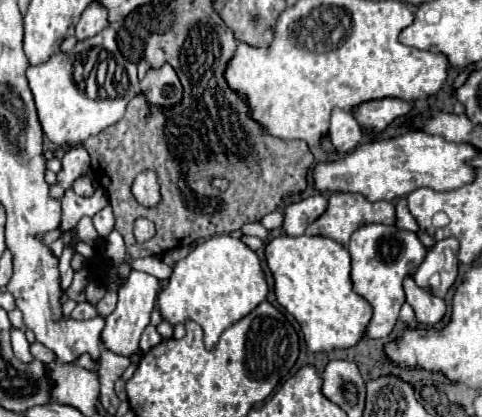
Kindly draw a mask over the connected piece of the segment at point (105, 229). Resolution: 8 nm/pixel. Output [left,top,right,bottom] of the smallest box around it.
[93,205,115,237]

